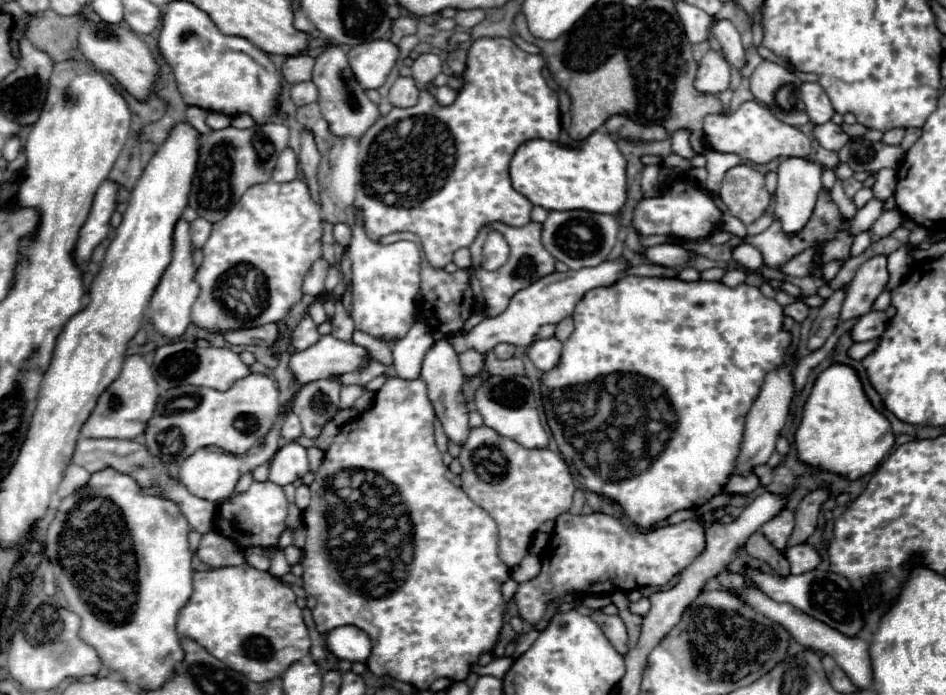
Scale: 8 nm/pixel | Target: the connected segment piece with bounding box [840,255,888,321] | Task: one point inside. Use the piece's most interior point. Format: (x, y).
(868, 283)

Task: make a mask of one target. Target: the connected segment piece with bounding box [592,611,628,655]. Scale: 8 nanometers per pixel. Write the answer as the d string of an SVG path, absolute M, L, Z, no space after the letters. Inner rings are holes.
M596 611L592 615L592 619L600 625L600 629L604 631L604 635L608 637L608 641L614 645L614 649L620 655L628 653L628 635L626 635L626 625L618 615L604 615L600 611Z

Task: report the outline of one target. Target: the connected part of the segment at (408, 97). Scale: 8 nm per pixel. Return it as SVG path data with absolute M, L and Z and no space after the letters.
M398 77L390 89L388 101L394 107L410 107L410 105L416 105L418 93L420 91L416 87L416 81L412 81L412 77Z

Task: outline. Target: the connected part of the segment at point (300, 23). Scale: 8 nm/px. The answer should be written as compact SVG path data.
M294 3L294 9L296 9L294 27L296 27L296 29L300 29L300 31L304 31L304 33L310 33L310 35L312 35L312 31L314 31L314 25L308 21L308 17L306 17L302 11L298 11L298 9L300 9L300 7L298 7L298 3Z

